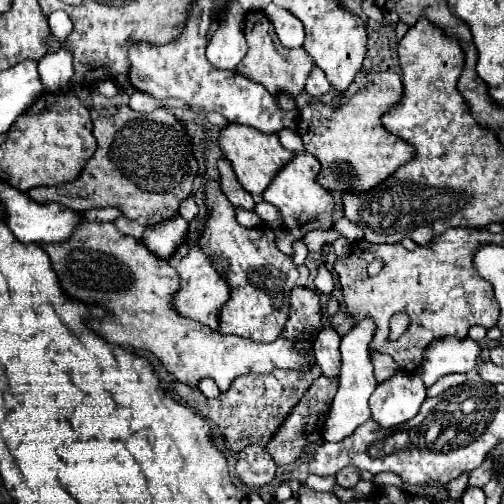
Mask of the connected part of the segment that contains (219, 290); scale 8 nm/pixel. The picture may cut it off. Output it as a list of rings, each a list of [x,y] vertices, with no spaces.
[[[182,244],[170,258],[170,266],[180,276],[180,288],[172,298],[172,306],[176,308],[176,312],[184,318],[190,318],[208,326],[210,330],[218,330],[218,310],[224,304],[224,300],[228,300],[230,290],[228,290],[228,284],[210,266],[208,256],[200,248],[188,248],[186,244]]]

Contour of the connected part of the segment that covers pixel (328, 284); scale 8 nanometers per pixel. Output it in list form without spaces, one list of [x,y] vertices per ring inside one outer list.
[[[321,265],[318,268],[318,274],[314,278],[314,284],[316,284],[316,290],[322,292],[322,294],[332,294],[334,290],[334,280],[332,280],[332,274],[326,270],[325,265]]]

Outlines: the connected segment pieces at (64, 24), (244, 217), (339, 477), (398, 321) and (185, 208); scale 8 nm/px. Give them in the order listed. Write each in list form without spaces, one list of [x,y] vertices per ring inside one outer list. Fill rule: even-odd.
[[[64,10],[52,12],[50,18],[48,18],[48,26],[50,26],[52,34],[54,34],[60,42],[64,42],[66,36],[72,32],[72,22],[70,22],[70,18],[68,18],[68,14],[66,14]]]
[[[236,210],[236,218],[246,228],[258,228],[262,224],[260,216],[254,210]]]
[[[342,468],[336,474],[336,482],[342,488],[354,488],[358,484],[358,480],[360,480],[360,470],[358,468]]]
[[[394,314],[390,318],[390,338],[396,338],[404,332],[404,326],[408,326],[408,316],[400,316],[400,314]]]
[[[186,198],[180,202],[180,216],[182,218],[196,218],[198,216],[198,206],[192,198]]]

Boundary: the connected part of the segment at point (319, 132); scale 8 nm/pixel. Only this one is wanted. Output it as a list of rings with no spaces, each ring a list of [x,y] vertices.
[[[380,72],[374,80],[358,90],[344,106],[334,108],[322,100],[308,102],[300,110],[298,134],[304,142],[304,148],[320,160],[320,172],[316,182],[326,190],[338,192],[366,192],[374,188],[384,178],[388,178],[400,164],[410,160],[412,148],[404,140],[386,132],[380,124],[380,116],[392,108],[402,96],[402,80],[394,72]]]

